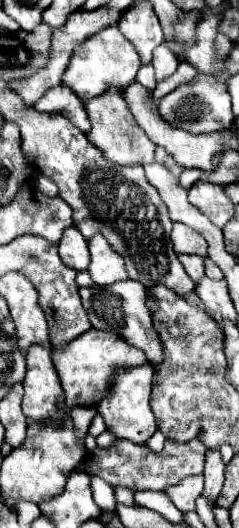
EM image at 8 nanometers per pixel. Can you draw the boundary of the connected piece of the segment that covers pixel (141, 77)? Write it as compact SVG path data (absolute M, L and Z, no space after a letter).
M142 65L140 71L138 71L138 75L136 75L136 81L142 83L148 91L154 91L156 79L154 79L154 69L152 69L152 65Z

